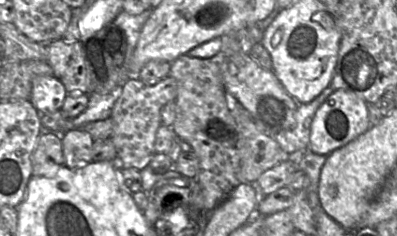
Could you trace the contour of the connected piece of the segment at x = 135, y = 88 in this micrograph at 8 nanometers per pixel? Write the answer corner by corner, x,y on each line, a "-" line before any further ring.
170,75
152,86
139,79
126,81
110,116
113,121
110,139
116,148
117,161
121,167
132,167
141,171
149,165
156,154
154,144
157,130
162,125
161,110
166,103
175,101
176,96
177,84

